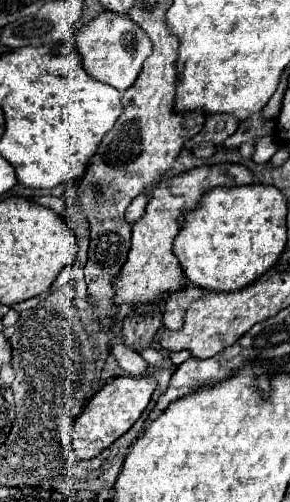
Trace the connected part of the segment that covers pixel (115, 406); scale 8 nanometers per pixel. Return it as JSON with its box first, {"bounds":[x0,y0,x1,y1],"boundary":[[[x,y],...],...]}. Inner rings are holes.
{"bounds":[71,376,157,460],"boundary":[[[119,376],[111,382],[105,382],[99,392],[93,394],[93,398],[83,408],[81,416],[74,424],[71,438],[75,456],[81,460],[95,458],[103,448],[107,448],[121,434],[125,434],[147,408],[155,386],[157,380],[153,376]]]}

